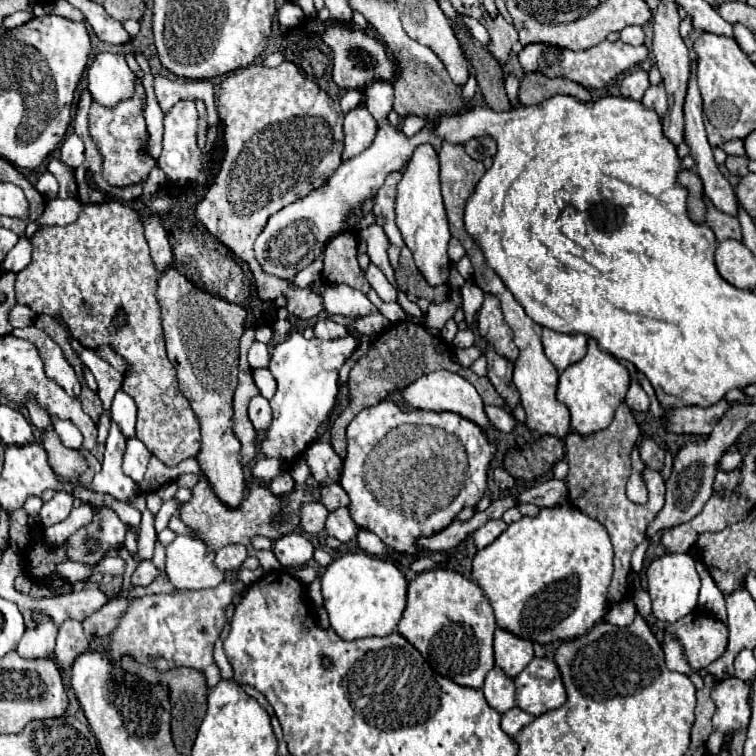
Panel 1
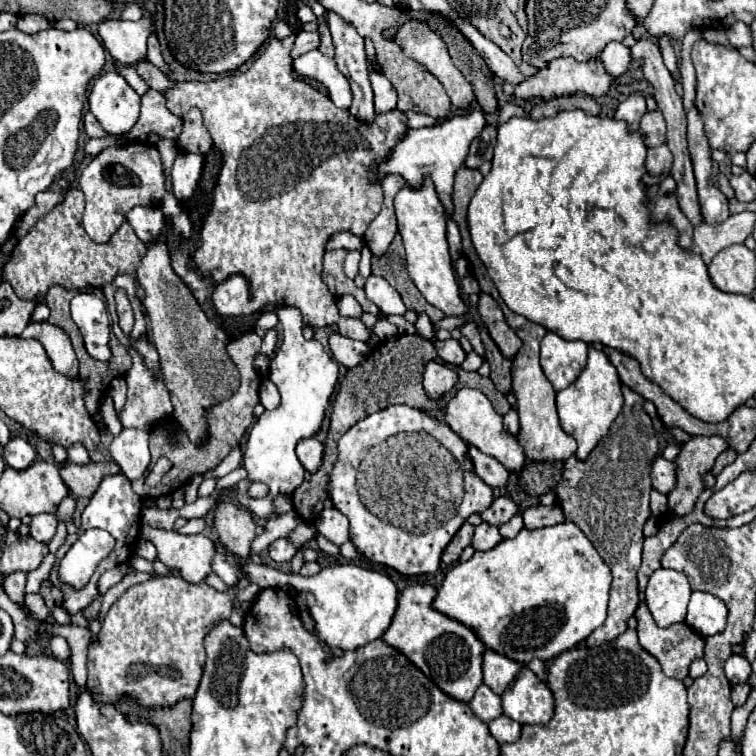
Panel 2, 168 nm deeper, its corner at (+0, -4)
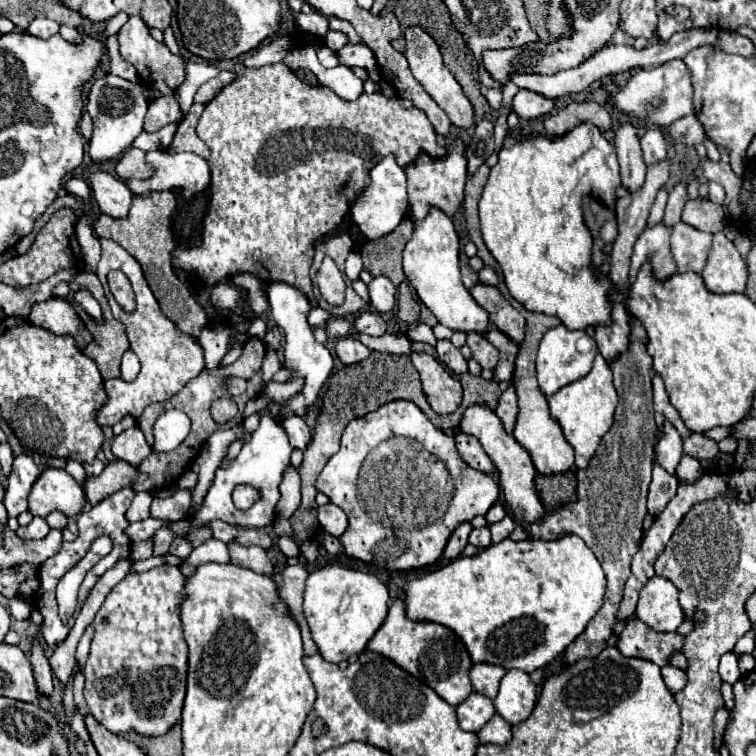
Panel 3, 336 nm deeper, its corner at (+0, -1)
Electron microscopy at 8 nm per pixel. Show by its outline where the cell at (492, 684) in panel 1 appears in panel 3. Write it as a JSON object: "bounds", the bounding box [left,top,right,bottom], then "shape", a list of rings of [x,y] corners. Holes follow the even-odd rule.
{"bounds":[457,691,495,733],"shape":[[[473,691],[463,703],[457,705],[459,725],[465,731],[477,733],[493,715],[495,715],[493,701],[489,697],[485,697],[483,693],[477,693],[477,691]]]}

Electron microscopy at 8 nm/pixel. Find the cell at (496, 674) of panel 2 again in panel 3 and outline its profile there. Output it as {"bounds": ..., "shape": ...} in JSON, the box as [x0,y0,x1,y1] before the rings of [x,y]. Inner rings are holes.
{"bounds":[471,663,507,699],"shape":[[[475,663],[471,669],[471,683],[473,689],[495,699],[497,691],[499,691],[499,681],[501,677],[507,673],[507,669],[503,669],[501,665],[489,665],[489,663]]]}

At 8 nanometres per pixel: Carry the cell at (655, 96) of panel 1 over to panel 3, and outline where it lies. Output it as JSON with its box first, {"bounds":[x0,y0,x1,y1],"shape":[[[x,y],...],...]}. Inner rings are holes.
{"bounds":[641,127,667,163],"shape":[[[659,127],[647,129],[647,133],[641,137],[641,149],[645,163],[655,163],[667,155],[667,139]]]}

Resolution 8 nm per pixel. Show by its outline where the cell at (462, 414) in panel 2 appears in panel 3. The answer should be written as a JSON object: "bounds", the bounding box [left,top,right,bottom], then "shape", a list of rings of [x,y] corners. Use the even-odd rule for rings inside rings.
{"bounds":[459,403,545,523],"shape":[[[473,403],[463,411],[459,431],[467,433],[467,435],[475,435],[479,439],[479,443],[483,445],[485,453],[495,463],[495,467],[499,471],[499,479],[501,479],[501,489],[505,493],[505,501],[511,507],[511,515],[515,517],[515,521],[517,523],[537,521],[545,513],[545,509],[543,509],[543,503],[539,501],[535,485],[533,485],[533,479],[535,479],[533,461],[531,461],[527,449],[513,435],[509,435],[505,431],[503,421],[497,417],[497,413],[483,403]]]}

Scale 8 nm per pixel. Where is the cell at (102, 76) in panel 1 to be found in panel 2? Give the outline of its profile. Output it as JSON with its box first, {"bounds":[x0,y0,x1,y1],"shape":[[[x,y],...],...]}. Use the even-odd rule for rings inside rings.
{"bounds":[89,70,141,136],"shape":[[[111,70],[111,72],[105,72],[95,78],[95,82],[91,86],[91,94],[89,94],[89,110],[99,120],[101,128],[107,134],[121,136],[121,134],[127,134],[135,126],[135,122],[139,118],[139,100],[141,100],[141,96],[125,82],[125,78],[119,72]]]}

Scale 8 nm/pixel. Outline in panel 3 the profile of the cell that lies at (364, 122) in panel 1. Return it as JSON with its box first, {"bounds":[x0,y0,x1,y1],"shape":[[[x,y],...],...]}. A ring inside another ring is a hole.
{"bounds":[325,31,349,51],"shape":[[[327,31],[327,35],[325,35],[325,43],[327,43],[329,49],[339,51],[341,47],[349,45],[349,37],[347,37],[345,33],[341,33],[341,31]]]}

